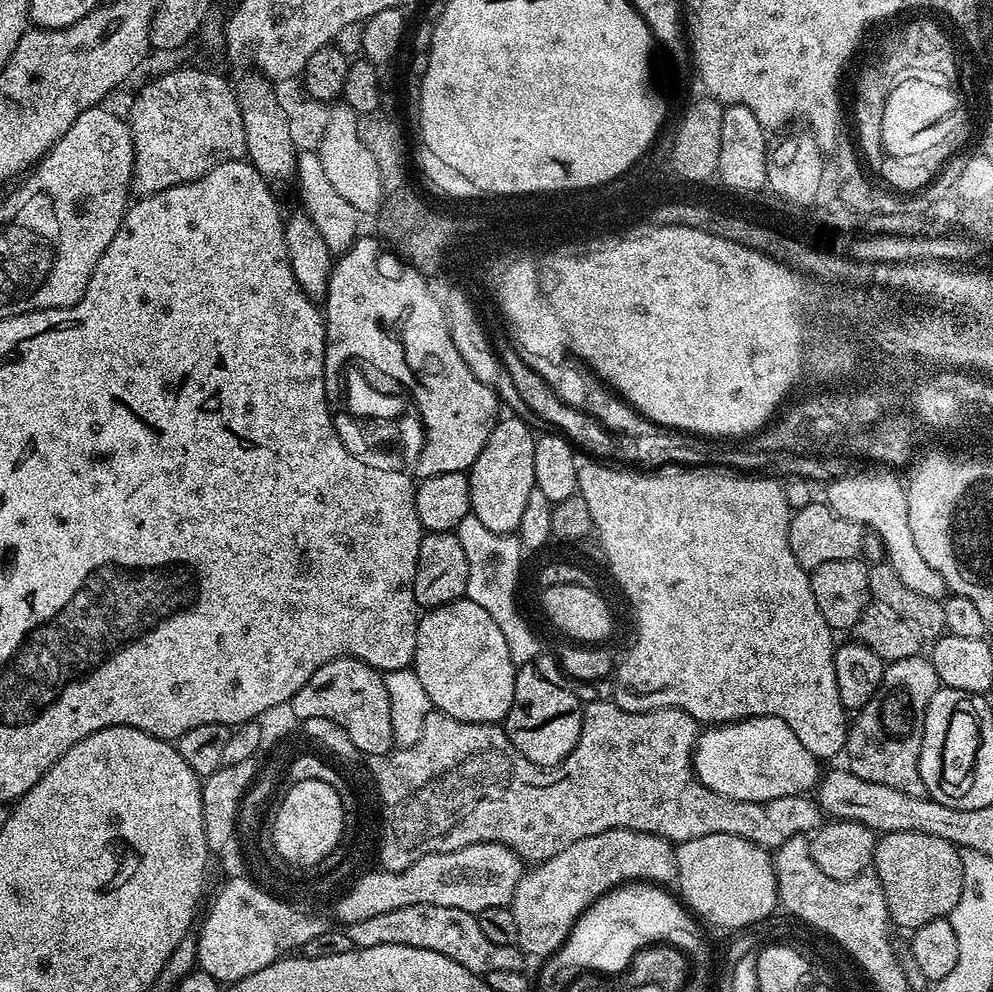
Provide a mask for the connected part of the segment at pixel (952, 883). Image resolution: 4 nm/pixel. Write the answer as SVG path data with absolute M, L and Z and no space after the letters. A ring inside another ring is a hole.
M885 832L876 841L874 875L886 894L886 906L891 923L900 928L915 930L926 922L951 917L954 906L962 894L961 849L934 838L934 834L917 832Z

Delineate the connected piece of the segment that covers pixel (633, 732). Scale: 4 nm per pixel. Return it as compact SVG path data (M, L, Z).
M596 700L592 704L583 705L580 741L574 746L572 753L560 764L543 768L530 762L512 745L510 738L499 723L475 724L459 720L445 712L430 711L426 714L426 722L422 725L422 734L418 737L418 742L414 742L414 746L409 748L396 748L388 756L391 763L388 768L384 768L384 780L380 780L380 787L384 790L385 796L384 805L387 805L386 835L383 839L384 863L388 868L399 868L402 871L409 868L414 862L418 862L418 858L423 856L462 850L466 846L475 844L505 844L507 848L514 850L521 860L539 862L554 858L554 854L558 854L558 850L566 850L566 846L571 846L573 842L578 842L582 838L590 838L590 834L602 834L602 830L614 830L615 828L649 832L669 842L693 840L706 834L734 834L738 838L746 838L763 848L775 850L782 846L782 842L795 836L811 834L820 827L822 823L820 805L811 795L774 798L765 804L755 804L726 798L722 794L714 794L714 790L702 786L702 782L696 777L696 771L692 768L692 751L696 748L696 741L701 731L702 728L698 721L681 708L655 708L652 712L627 712L612 700Z

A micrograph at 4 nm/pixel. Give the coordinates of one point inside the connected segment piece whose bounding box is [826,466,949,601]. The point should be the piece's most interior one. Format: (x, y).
(879, 500)

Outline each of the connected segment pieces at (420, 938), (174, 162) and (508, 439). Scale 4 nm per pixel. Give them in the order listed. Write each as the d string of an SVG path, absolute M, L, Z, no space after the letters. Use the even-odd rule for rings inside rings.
M402 906L402 910L389 910L387 914L374 914L374 918L362 918L360 922L347 925L347 932L357 950L383 944L414 946L422 950L434 950L458 962L466 970L486 974L490 970L521 970L525 967L526 957L517 946L497 946L486 938L485 932L478 927L475 915L466 910L454 910L446 906Z
M176 68L173 72L168 72L165 76L160 76L157 80L152 80L136 96L136 101L132 104L132 116L130 115L130 127L132 129L132 141L134 142L134 170L132 171L132 192L137 197L153 196L156 192L161 192L167 188L173 188L179 184L185 184L191 180L197 180L206 175L214 166L222 162L245 159L246 130L242 124L242 110L236 101L236 94L233 85L224 76L219 76L216 72L203 72L200 68Z
M516 416L497 419L490 438L486 438L486 446L482 446L482 454L478 454L466 473L470 486L470 512L482 526L509 534L519 529L526 502L530 502L530 494L536 491L535 445L536 436L526 421Z

